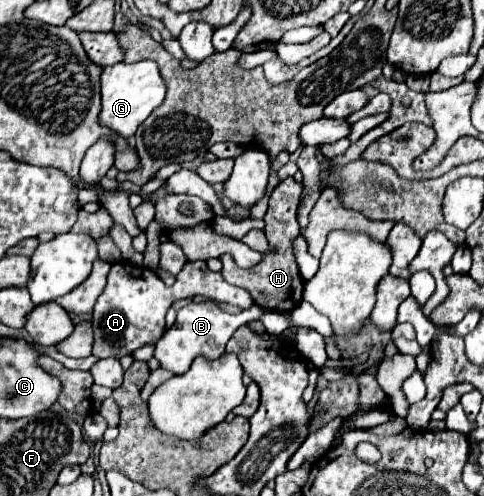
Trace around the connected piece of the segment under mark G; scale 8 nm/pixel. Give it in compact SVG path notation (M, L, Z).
M153 61L139 63L117 63L103 69L101 75L101 113L99 125L109 127L123 135L133 137L137 127L161 105L165 99L165 81L159 75L159 67Z

